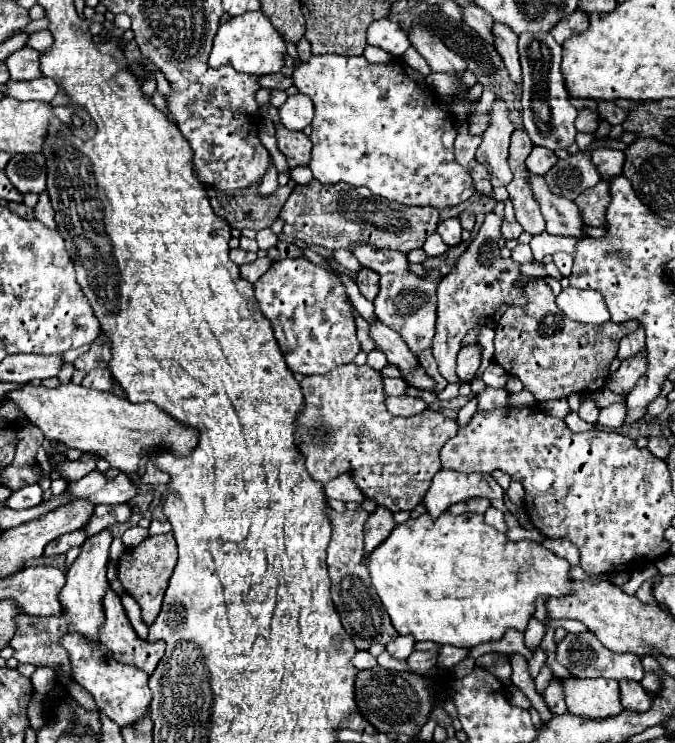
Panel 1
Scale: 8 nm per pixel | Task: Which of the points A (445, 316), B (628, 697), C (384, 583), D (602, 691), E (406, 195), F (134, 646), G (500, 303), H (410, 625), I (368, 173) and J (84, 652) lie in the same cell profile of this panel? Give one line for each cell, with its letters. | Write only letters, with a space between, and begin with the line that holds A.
A G
B
C H
D
E I
F
J

